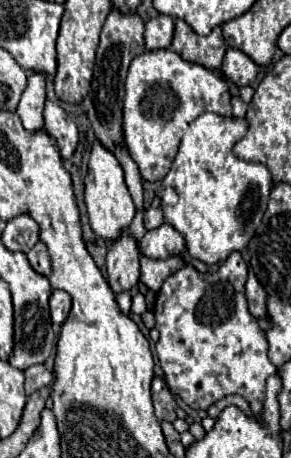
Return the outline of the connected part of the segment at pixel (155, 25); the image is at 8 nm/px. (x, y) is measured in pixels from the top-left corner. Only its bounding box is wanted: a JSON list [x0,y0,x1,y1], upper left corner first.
[145,16,175,52]

